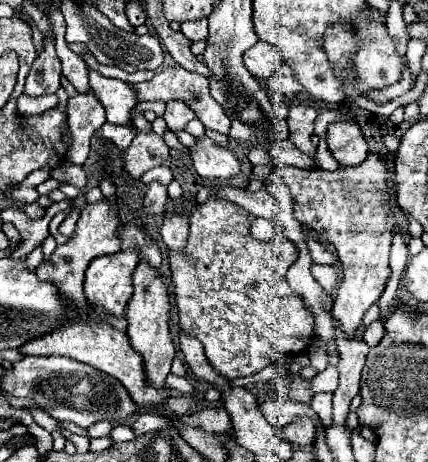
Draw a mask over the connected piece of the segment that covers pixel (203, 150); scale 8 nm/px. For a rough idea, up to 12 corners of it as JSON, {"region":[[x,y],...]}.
{"region":[[201,136],[191,148],[203,178],[233,178],[241,162]]}

